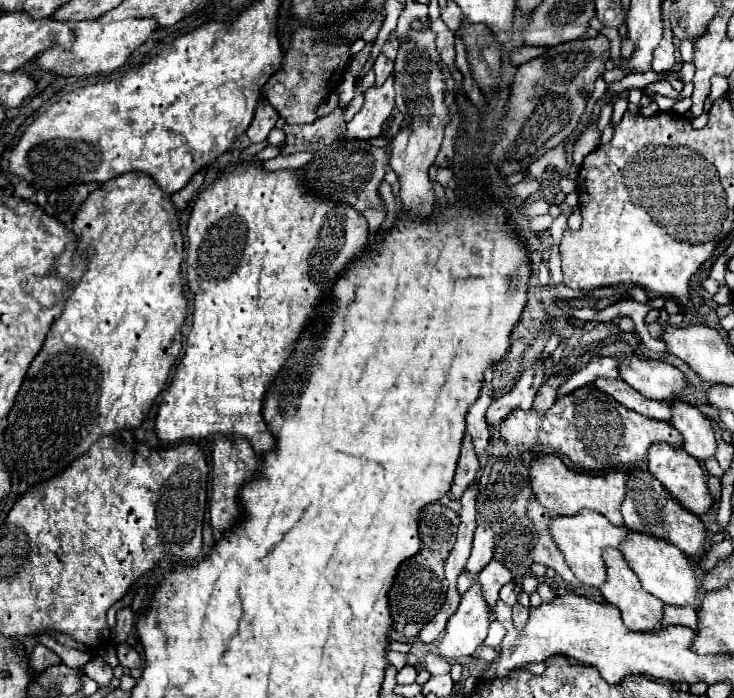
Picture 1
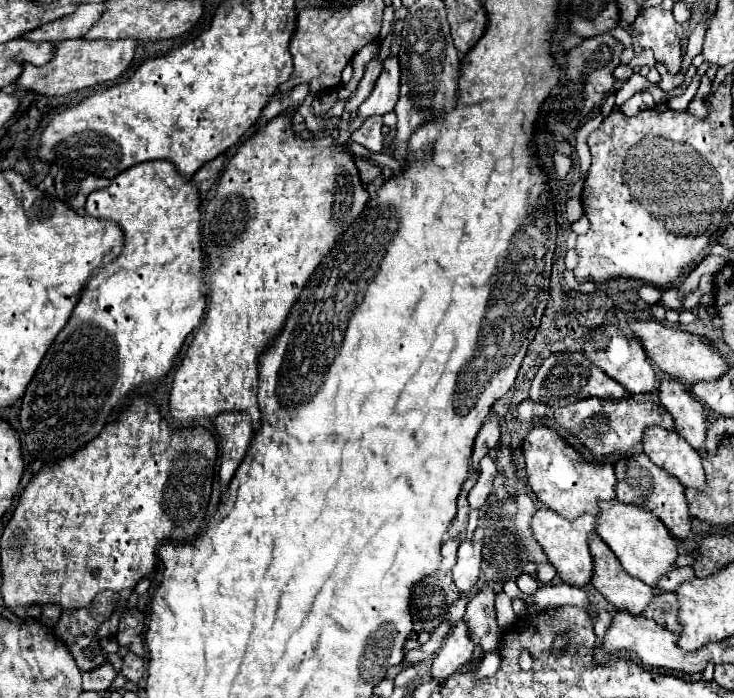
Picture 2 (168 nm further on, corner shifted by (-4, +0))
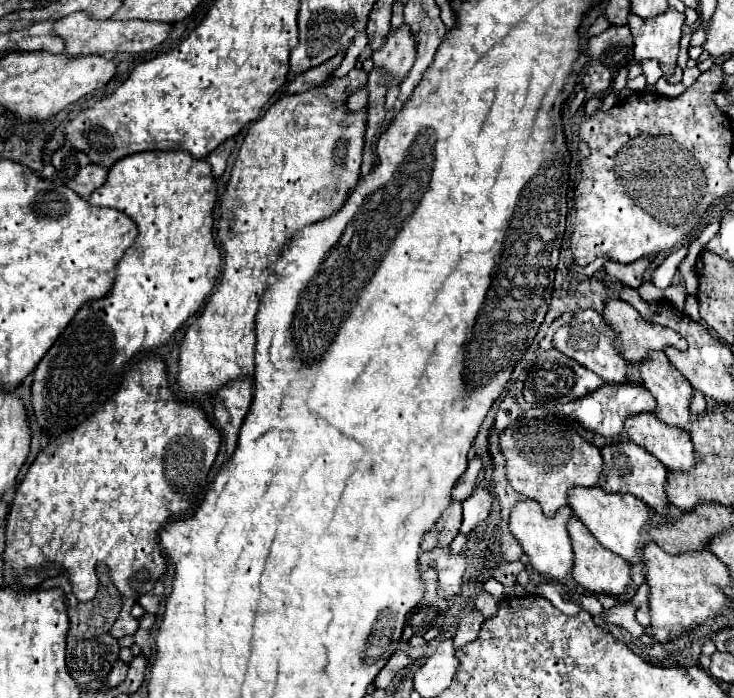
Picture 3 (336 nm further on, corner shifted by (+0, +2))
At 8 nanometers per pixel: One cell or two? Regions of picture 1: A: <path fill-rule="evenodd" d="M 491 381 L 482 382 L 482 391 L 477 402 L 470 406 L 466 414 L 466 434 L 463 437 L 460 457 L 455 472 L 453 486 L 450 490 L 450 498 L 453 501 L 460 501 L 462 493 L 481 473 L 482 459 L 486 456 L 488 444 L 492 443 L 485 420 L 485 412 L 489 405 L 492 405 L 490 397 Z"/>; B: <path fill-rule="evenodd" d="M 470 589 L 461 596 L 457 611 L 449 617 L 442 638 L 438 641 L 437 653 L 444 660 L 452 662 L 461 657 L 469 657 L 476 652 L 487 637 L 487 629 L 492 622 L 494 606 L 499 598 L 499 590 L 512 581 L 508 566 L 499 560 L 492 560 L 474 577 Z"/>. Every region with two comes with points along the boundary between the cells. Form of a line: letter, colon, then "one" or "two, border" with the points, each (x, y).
A: two, border (466, 434), (471, 439), (474, 453), (481, 459)
B: two, border (475, 580), (487, 603), (487, 608), (492, 614)

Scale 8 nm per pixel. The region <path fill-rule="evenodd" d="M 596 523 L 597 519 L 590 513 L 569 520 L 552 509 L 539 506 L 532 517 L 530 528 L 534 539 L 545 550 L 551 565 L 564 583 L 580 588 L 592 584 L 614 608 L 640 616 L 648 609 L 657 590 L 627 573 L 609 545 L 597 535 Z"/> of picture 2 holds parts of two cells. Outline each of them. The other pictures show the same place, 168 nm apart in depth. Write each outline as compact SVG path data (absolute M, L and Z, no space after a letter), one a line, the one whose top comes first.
M539 506L537 512L532 517L530 523L534 539L540 543L545 550L547 558L553 565L561 580L568 585L582 588L584 585L591 584L595 562L592 550L589 550L588 538L596 532L597 519L585 513L577 519L569 520L561 517L559 513L552 509Z
M597 532L592 533L588 538L589 550L592 550L595 568L591 584L593 587L605 597L605 599L614 606L617 610L626 611L633 616L640 616L648 609L649 603L655 597L656 589L652 589L640 579L632 577L627 573L627 570L621 565L615 553L611 551L609 545L597 535Z

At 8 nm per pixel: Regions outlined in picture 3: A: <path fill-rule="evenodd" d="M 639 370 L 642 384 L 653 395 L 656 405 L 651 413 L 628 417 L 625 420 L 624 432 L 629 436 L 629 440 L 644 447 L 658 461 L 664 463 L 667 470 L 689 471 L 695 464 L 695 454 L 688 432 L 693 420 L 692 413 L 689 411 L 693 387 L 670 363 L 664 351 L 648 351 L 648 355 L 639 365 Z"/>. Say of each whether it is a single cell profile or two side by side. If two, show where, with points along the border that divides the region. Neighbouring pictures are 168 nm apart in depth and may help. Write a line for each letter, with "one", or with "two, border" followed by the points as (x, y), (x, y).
A: two, border (651, 412), (663, 422), (687, 430)

